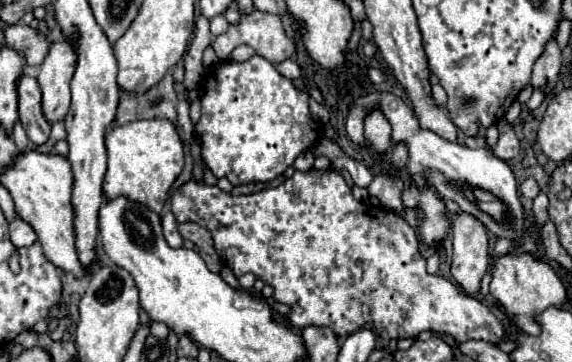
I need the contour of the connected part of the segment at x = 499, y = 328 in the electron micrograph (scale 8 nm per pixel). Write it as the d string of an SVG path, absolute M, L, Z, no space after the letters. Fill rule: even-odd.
M311 169L307 173L301 173L301 171L295 171L295 175L291 179L287 179L283 185L279 187L269 187L269 189L263 189L259 193L253 193L253 195L239 195L239 197L233 197L229 193L223 193L219 187L209 187L209 185L203 185L203 183L195 183L195 181L189 181L185 183L179 191L173 193L173 199L171 199L171 211L177 219L177 223L185 223L185 221L193 221L193 223L199 223L201 227L209 229L211 235L213 235L213 241L215 241L215 249L221 257L221 261L233 269L233 273L239 277L243 273L253 273L257 275L263 283L271 285L275 289L275 301L279 303L285 303L291 307L291 313L289 313L289 323L293 327L309 327L309 325L317 325L317 327L331 327L339 337L345 337L345 335L351 335L353 331L357 331L359 327L369 327L373 329L379 337L383 339L403 339L403 337L417 337L421 331L433 331L433 333L447 333L451 337L455 337L459 343L467 341L467 339L479 339L479 341L487 341L491 345L499 345L505 335L507 335L507 327L503 325L503 321L499 317L495 317L491 313L489 307L485 307L479 299L467 295L467 293L461 293L453 283L449 283L447 279L439 277L439 275L427 275L425 271L425 259L421 257L419 253L419 239L415 235L415 231L407 225L407 221L403 221L399 215L391 213L391 211L385 211L385 209L379 209L379 207L373 207L373 205L365 205L365 203L359 203L357 199L353 199L351 195L351 187L343 181L343 177L339 175L339 171L335 169L327 169L327 171L319 171L319 169Z

